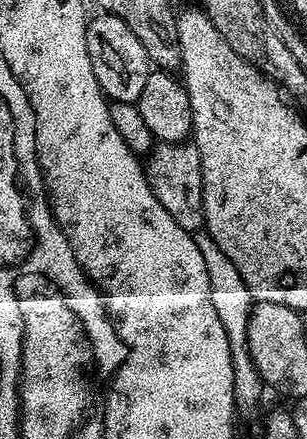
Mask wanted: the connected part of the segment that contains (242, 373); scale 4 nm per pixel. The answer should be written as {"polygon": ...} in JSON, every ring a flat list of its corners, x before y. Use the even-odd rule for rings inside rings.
{"polygon":[[204,232,196,235,199,253,203,256,203,265,207,270,207,280,211,286,211,304,215,308,216,315,223,326,223,332,227,334,227,344,231,350,231,368,233,369,233,393,236,401,245,410,253,410,257,406,257,397,263,391,263,383,255,364,250,358,247,348,247,320,253,310,255,299,247,288,243,276,239,276,239,268,227,260,227,255,211,235]]}

